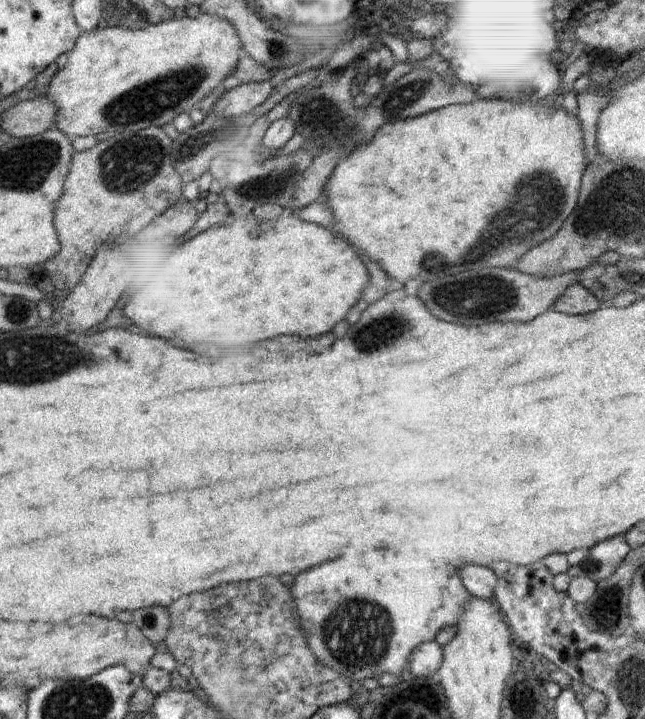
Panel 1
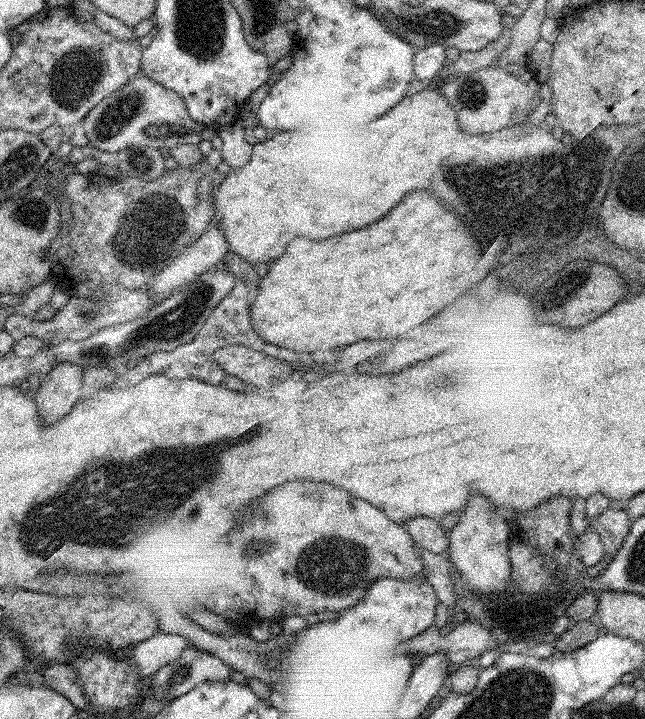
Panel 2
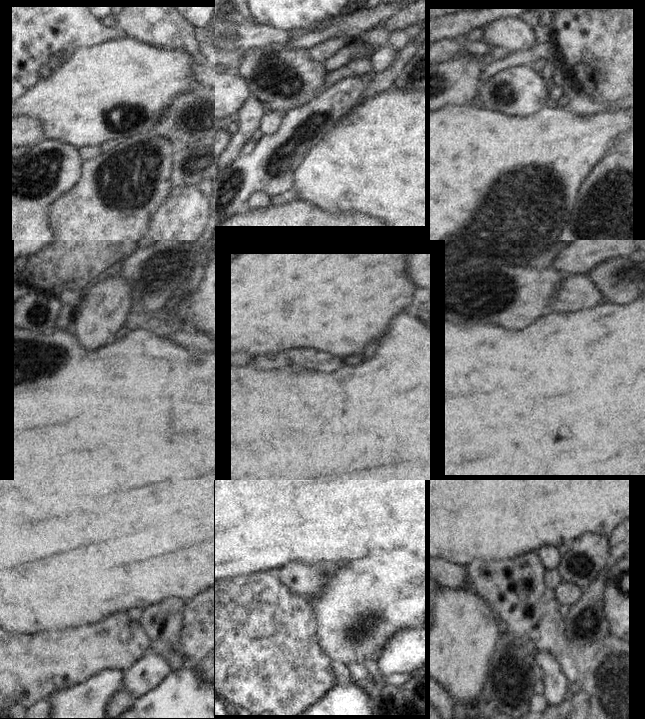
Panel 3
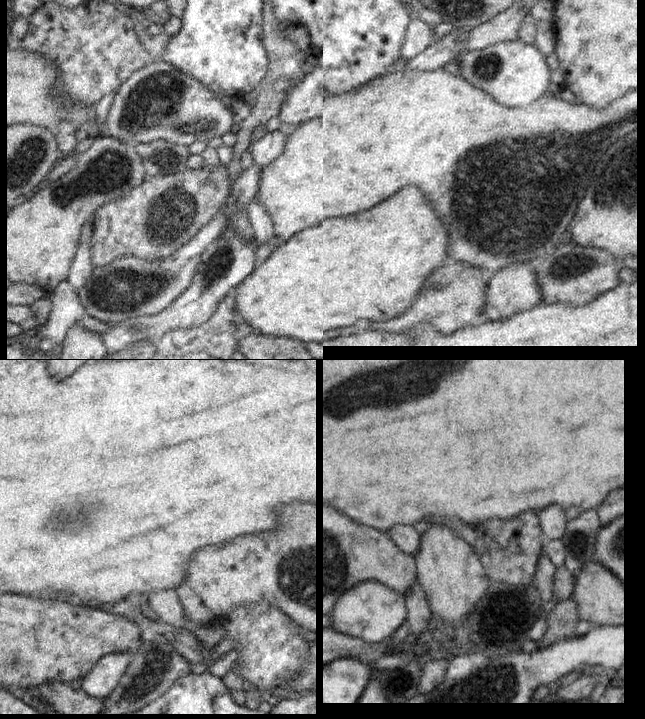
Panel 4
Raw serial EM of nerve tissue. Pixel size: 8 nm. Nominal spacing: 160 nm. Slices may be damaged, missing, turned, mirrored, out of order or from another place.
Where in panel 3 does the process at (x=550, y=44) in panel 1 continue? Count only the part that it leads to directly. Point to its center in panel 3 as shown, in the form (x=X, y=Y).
(x=514, y=34)

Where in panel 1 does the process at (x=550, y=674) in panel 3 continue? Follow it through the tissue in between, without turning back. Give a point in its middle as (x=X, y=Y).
(x=571, y=718)

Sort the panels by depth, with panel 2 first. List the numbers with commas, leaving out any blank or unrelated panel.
2, 4, 3, 1

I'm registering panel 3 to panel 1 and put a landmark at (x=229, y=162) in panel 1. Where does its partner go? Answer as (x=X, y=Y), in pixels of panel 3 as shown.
(x=223, y=148)

